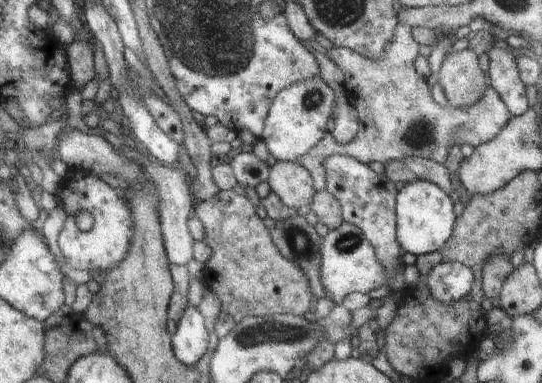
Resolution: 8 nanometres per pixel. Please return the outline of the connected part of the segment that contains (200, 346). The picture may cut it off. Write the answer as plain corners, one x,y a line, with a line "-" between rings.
187,306
172,335
176,357
186,366
195,365
207,353
207,331
195,306

